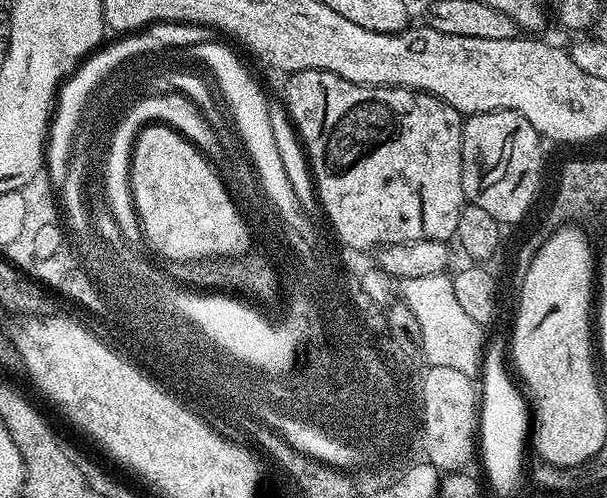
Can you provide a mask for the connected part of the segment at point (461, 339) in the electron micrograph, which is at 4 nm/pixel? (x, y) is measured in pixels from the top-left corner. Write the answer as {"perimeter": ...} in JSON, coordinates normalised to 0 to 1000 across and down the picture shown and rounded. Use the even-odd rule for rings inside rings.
{"perimeter":[[[733,548],[707,556],[684,556],[666,562],[664,576],[667,576],[664,604],[677,620],[677,629],[684,629],[684,645],[690,645],[694,703],[705,735],[708,739],[735,737],[736,741],[756,737],[761,745],[779,745],[784,739],[792,745],[796,737],[796,689],[792,697],[796,657],[794,651],[776,645],[776,637],[769,637],[769,627],[758,616],[756,602],[750,598],[745,558]]]}

